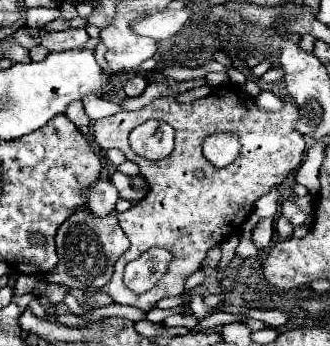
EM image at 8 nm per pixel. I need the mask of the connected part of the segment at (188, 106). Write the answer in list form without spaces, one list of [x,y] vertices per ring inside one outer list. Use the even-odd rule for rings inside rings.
[[[159,75],[159,79],[149,77],[149,81],[165,83],[169,85],[169,91],[145,105],[141,111],[119,111],[93,123],[93,135],[99,147],[121,149],[127,159],[139,165],[141,175],[151,185],[151,191],[143,201],[139,201],[125,213],[117,213],[119,225],[129,237],[131,247],[115,263],[115,273],[111,281],[103,287],[115,303],[133,305],[145,313],[153,311],[157,301],[163,297],[181,297],[185,279],[199,269],[207,251],[221,245],[231,233],[237,233],[243,221],[253,213],[255,201],[267,195],[273,187],[279,187],[301,165],[305,153],[305,139],[293,131],[297,107],[289,97],[279,97],[283,103],[279,111],[267,111],[261,109],[253,97],[249,97],[235,85],[223,85],[223,89],[217,89],[193,103],[179,103],[177,97],[181,93],[205,85],[205,79],[175,81],[171,77]],[[149,119],[163,121],[175,129],[175,149],[167,159],[149,161],[135,155],[135,151],[131,151],[129,147],[129,133]],[[213,133],[233,133],[239,137],[241,153],[235,161],[235,167],[217,169],[203,157],[203,141]],[[195,171],[203,171],[203,179],[197,179]],[[149,247],[167,249],[173,255],[173,263],[159,279],[159,285],[155,289],[137,295],[125,287],[123,269],[131,259],[137,259]]]

